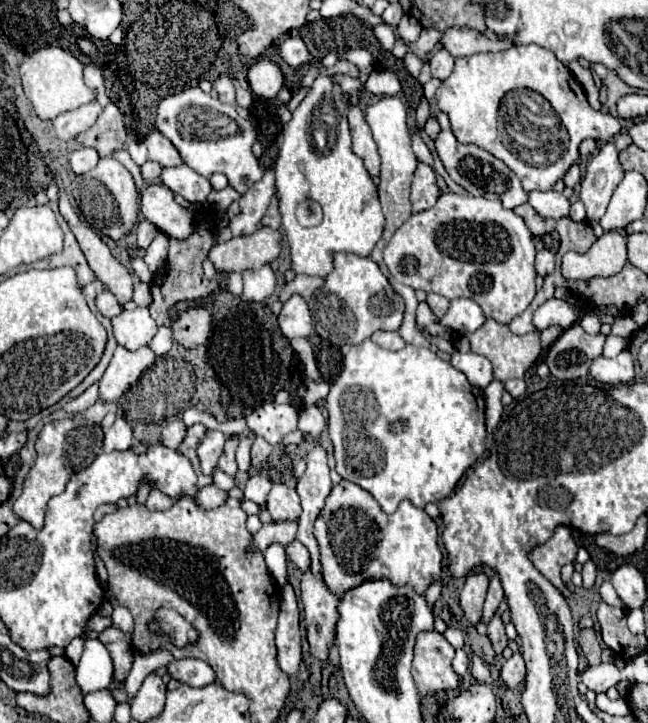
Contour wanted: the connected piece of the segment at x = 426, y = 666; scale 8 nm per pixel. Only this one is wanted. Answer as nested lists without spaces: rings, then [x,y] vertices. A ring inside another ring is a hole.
[[[427,631],[417,635],[411,671],[421,697],[459,687],[459,675],[451,667],[453,655],[455,649],[441,633]]]

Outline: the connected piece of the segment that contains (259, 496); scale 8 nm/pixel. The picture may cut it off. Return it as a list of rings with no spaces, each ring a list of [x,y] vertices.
[[[251,471],[251,477],[243,489],[245,499],[255,501],[257,505],[265,505],[267,501],[267,493],[273,487],[273,479],[267,471]]]

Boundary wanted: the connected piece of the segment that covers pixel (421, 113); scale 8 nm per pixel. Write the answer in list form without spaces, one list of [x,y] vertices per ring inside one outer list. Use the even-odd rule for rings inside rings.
[[[423,97],[421,99],[421,103],[417,105],[417,133],[421,133],[423,131],[423,125],[427,123],[427,119],[431,117],[431,113],[429,113],[429,103],[427,103],[427,99]]]

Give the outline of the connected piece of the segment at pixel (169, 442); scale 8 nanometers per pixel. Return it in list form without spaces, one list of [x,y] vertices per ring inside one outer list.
[[[171,421],[161,429],[161,443],[169,449],[177,449],[181,445],[181,439],[185,437],[187,427],[181,421]]]

